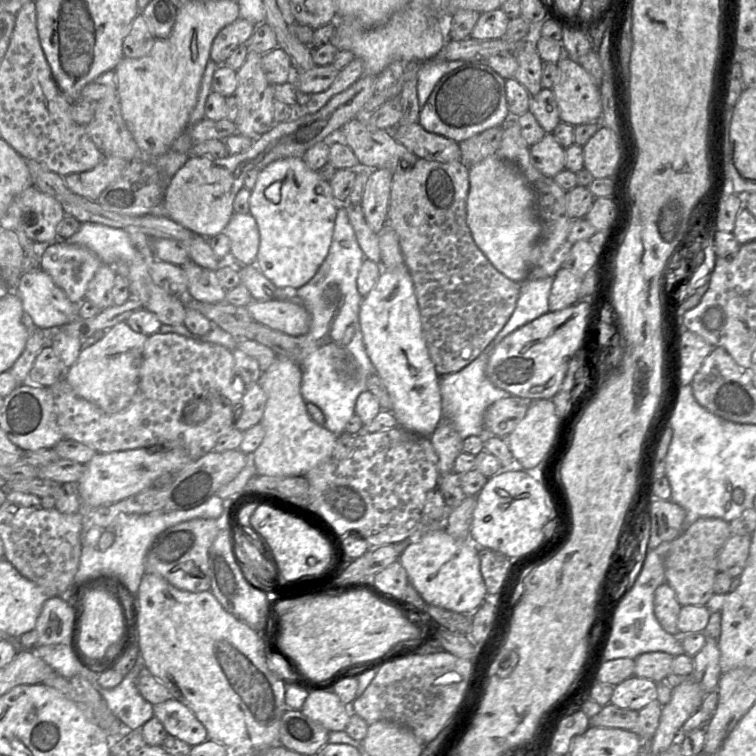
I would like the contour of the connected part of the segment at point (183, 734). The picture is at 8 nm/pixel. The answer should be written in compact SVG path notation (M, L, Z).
M171 698L153 706L154 716L165 727L168 734L183 740L191 747L201 744L209 737L204 725L182 702Z

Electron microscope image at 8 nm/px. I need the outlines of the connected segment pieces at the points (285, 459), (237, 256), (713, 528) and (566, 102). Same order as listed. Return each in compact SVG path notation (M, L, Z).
M277 356L261 374L258 383L264 390L267 401L260 423L265 436L253 452L256 475L305 476L310 470L332 458L337 436L309 416L300 391L301 381L300 365L283 356Z
M233 213L225 234L230 240L230 256L241 265L256 264L260 233L255 218L250 214Z
M702 517L687 525L665 554L665 582L675 591L681 606L705 605L714 594L718 571L718 553L731 536L729 522L721 518Z
M563 55L556 65L559 75L551 89L561 122L576 126L599 121L602 114L599 86L567 56Z

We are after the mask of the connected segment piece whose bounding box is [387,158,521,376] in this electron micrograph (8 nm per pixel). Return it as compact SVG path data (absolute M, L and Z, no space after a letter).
M418 158L407 170L393 172L387 225L397 234L404 263L414 285L423 335L439 376L459 372L493 341L514 312L521 283L497 271L475 244L466 222L469 167L461 160L438 162Z

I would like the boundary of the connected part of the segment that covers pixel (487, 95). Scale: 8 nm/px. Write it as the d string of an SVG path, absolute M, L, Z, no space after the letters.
M472 62L444 75L438 81L427 102L420 108L418 122L428 132L459 143L489 128L503 126L510 117L505 79L486 62Z

